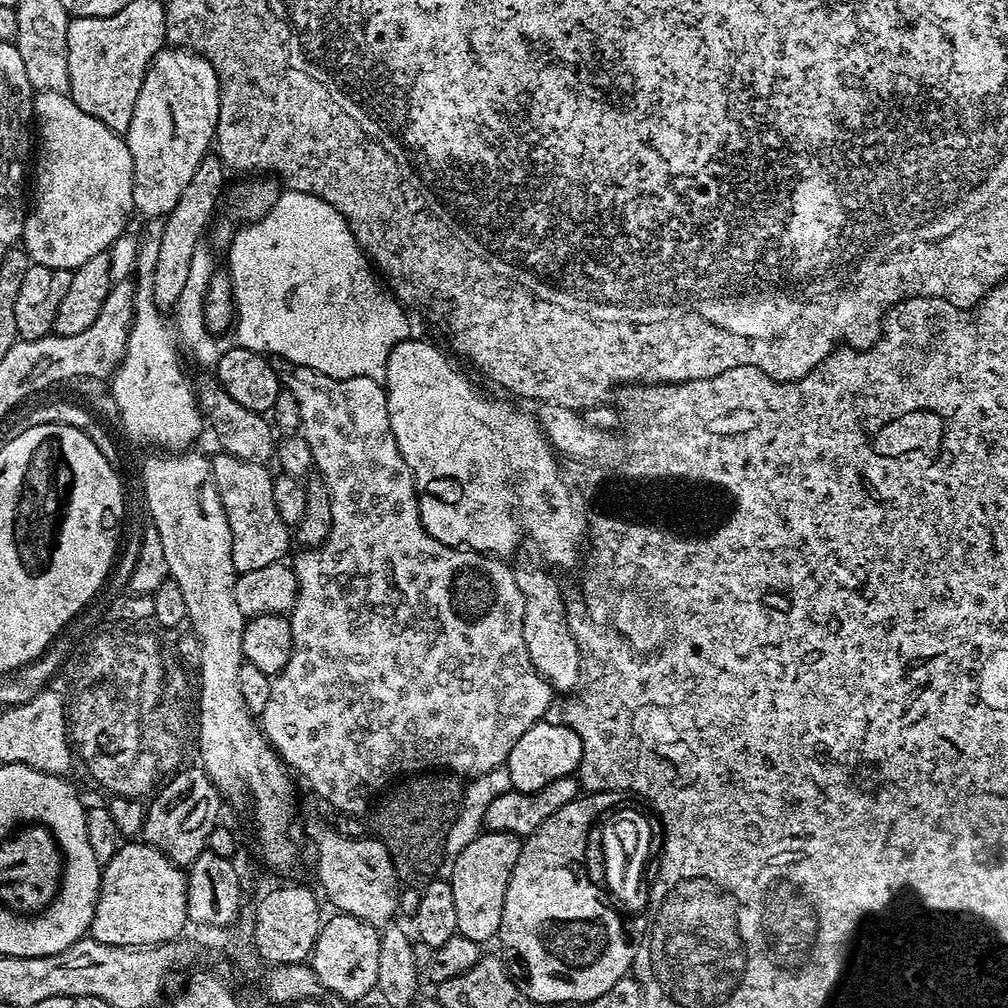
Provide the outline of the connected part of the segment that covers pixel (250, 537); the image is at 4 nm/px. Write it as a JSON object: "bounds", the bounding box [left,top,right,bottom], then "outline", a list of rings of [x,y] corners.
{"bounds":[211,450,290,573],"outline":[[[223,450],[217,451],[217,456],[211,457],[212,473],[216,479],[216,489],[220,495],[222,506],[226,510],[226,518],[230,522],[232,535],[232,561],[237,573],[259,570],[262,566],[279,564],[285,559],[290,544],[290,528],[278,518],[278,509],[274,507],[274,490],[272,489],[273,473],[265,465],[256,460],[243,460],[238,456],[231,456]]]}

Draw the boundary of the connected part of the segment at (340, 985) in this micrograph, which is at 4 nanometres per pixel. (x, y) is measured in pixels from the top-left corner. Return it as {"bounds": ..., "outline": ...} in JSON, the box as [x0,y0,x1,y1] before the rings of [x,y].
{"bounds":[310,914,380,1000],"outline":[[[332,914],[323,921],[310,957],[310,967],[325,989],[346,1000],[360,1000],[377,987],[380,970],[378,950],[380,932],[365,920],[347,914]]]}

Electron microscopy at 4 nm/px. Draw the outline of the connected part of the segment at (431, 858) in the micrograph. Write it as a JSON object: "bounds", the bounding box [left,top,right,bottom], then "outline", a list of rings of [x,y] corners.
{"bounds":[371,774,465,886],"outline":[[[412,774],[392,790],[385,800],[377,799],[371,809],[372,828],[376,831],[373,833],[386,846],[397,877],[405,885],[423,886],[441,875],[440,867],[446,861],[446,838],[460,813],[465,785],[455,774]]]}

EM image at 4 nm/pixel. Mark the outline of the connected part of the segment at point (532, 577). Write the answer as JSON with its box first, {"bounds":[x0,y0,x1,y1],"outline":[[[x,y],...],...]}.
{"bounds":[512,555,580,693],"outline":[[[535,555],[519,556],[515,557],[517,560],[512,573],[524,599],[522,634],[526,638],[530,662],[534,670],[538,670],[541,678],[557,693],[575,693],[580,683],[580,651],[568,625],[569,613],[564,613],[564,596],[560,593],[560,584],[547,572],[549,569]]]}

